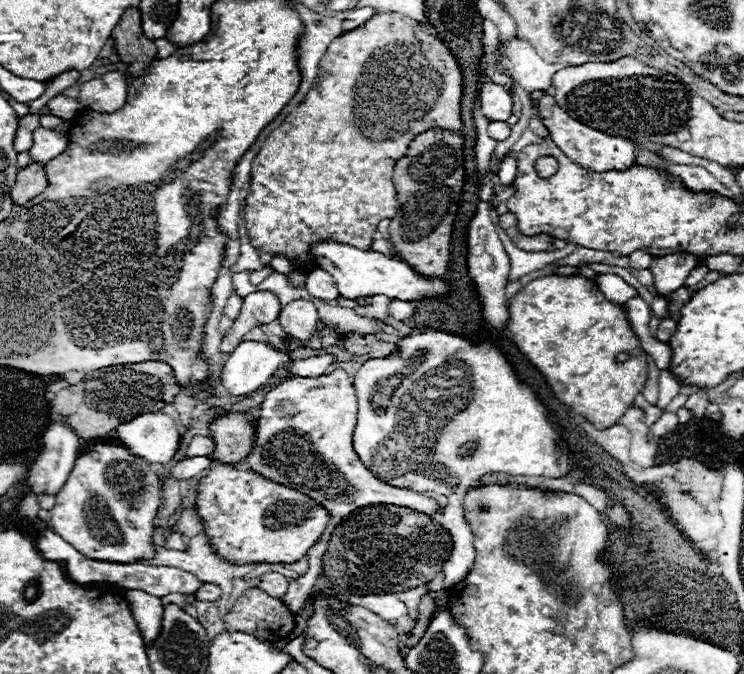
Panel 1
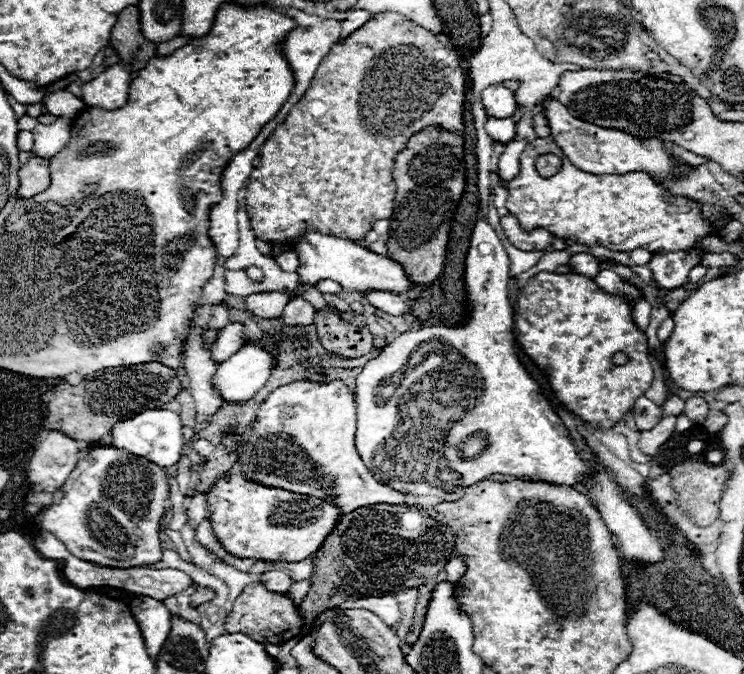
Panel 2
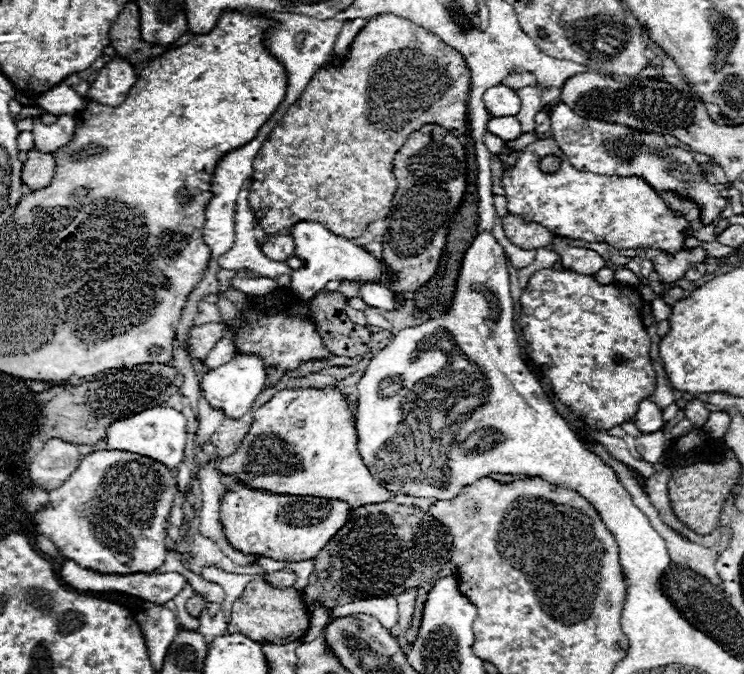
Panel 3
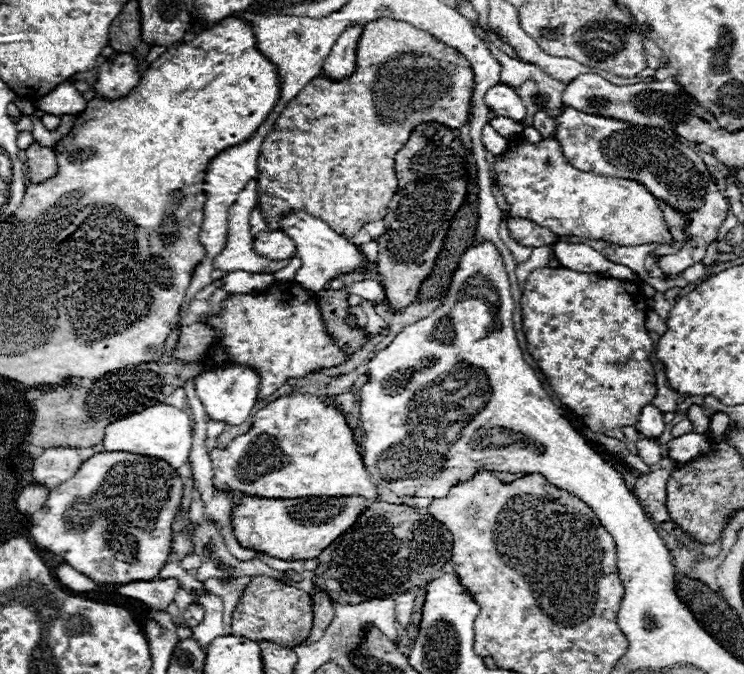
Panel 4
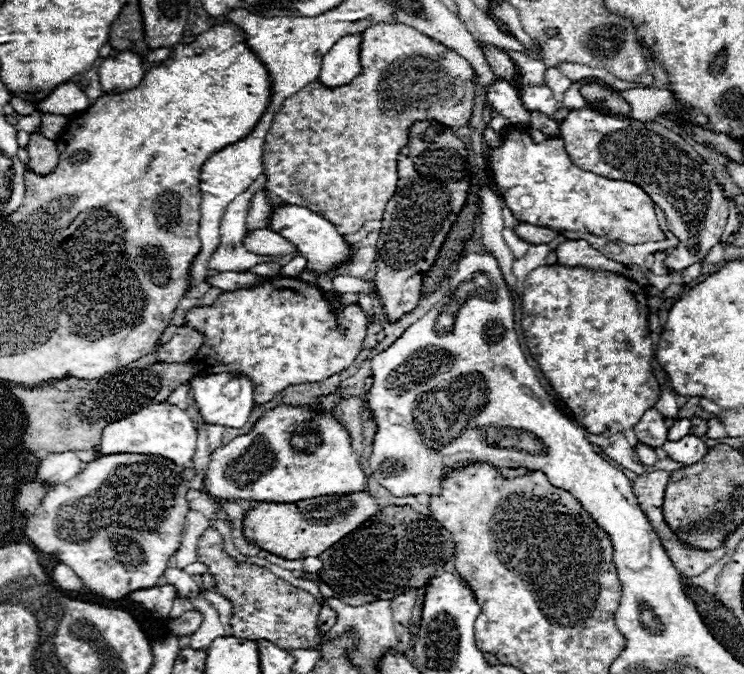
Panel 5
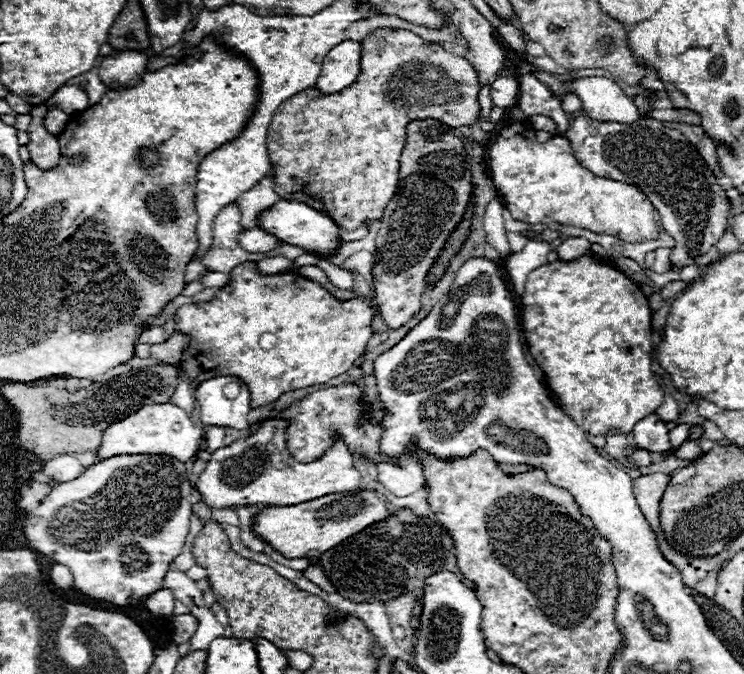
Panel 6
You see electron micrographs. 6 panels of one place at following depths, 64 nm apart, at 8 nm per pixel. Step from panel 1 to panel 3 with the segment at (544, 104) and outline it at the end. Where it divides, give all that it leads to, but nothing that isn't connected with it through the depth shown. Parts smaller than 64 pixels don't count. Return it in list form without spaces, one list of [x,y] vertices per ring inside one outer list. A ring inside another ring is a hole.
[[[562,102],[548,108],[548,116],[552,124],[552,138],[558,142],[568,162],[578,170],[606,176],[642,176],[656,190],[678,190],[700,204],[704,224],[718,218],[724,210],[726,198],[722,198],[718,190],[704,180],[702,166],[694,162],[690,152],[668,146],[662,134],[646,134],[628,126],[582,118]]]

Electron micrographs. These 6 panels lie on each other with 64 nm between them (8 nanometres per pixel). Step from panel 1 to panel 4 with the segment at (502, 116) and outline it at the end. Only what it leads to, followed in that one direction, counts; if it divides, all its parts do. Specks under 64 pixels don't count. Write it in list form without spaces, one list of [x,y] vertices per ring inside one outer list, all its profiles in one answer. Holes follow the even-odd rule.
[[[508,84],[492,86],[486,92],[484,102],[496,116],[506,116],[506,118],[512,118],[516,122],[522,122],[522,118],[526,116],[524,102],[516,94],[516,90],[512,86],[508,86]]]

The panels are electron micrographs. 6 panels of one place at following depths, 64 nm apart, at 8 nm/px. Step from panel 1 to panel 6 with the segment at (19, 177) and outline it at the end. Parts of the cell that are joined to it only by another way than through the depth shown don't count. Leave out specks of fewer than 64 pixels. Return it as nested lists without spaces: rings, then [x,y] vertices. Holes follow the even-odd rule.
[[[34,106],[32,108],[32,124],[30,124],[30,142],[26,144],[28,152],[30,152],[30,162],[36,162],[40,166],[40,170],[50,170],[58,164],[60,160],[60,146],[56,136],[48,134],[42,126],[42,120],[46,116],[46,106]]]

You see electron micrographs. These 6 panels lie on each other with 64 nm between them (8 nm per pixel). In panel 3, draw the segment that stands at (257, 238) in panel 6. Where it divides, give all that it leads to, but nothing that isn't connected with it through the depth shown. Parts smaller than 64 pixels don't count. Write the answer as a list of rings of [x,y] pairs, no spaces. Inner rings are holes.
[[[266,236],[266,242],[262,244],[262,252],[270,260],[286,260],[288,256],[294,254],[294,242],[292,236]]]

